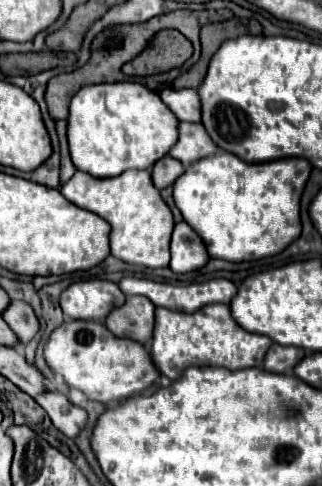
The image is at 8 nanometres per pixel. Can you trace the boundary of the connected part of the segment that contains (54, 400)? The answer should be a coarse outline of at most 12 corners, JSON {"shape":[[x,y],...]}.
{"shape":[[60,392],[34,396],[52,424],[76,438],[84,428],[86,410]]}

